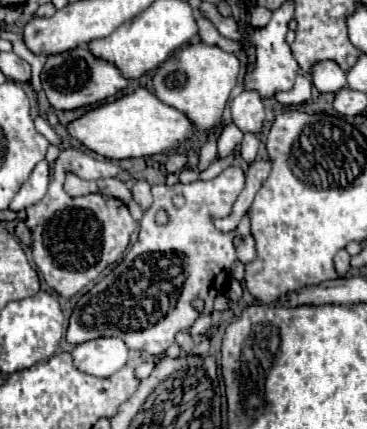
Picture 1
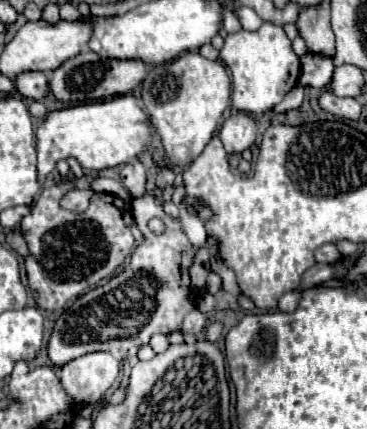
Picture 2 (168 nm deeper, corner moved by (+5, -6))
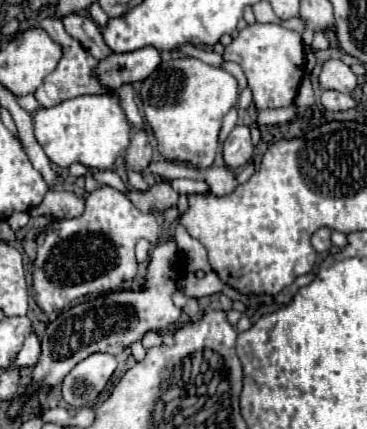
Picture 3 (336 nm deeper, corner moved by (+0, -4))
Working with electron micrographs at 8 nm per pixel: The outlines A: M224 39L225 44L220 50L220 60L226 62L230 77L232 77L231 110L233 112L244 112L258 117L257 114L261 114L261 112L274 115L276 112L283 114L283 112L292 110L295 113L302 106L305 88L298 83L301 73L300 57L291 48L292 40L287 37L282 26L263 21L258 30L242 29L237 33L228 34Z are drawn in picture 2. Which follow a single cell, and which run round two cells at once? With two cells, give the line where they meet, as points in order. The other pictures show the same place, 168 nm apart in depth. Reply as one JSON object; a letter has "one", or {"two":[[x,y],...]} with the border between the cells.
{"A":{"two":[[298,83],[270,111],[271,113]]}}

